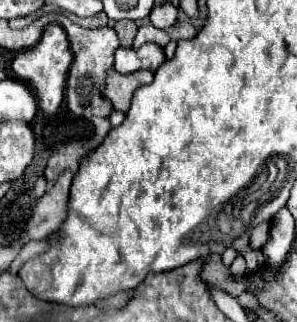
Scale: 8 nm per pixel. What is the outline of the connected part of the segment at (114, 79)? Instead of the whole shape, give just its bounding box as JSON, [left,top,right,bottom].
[103,67,153,113]

